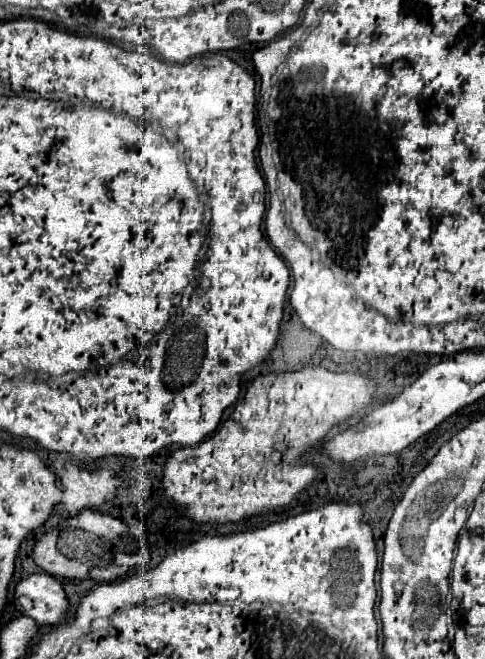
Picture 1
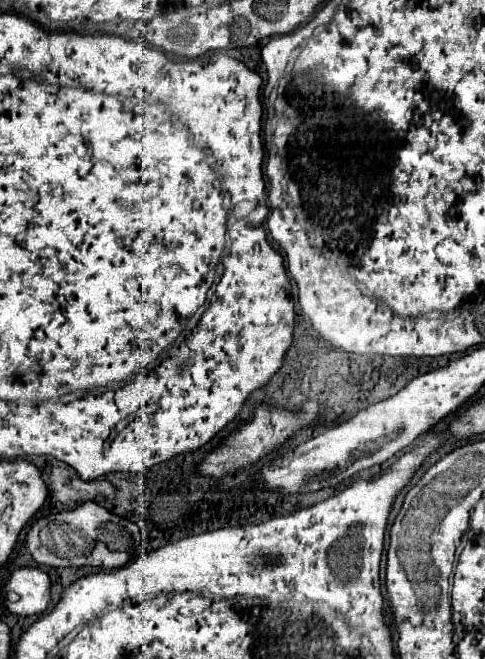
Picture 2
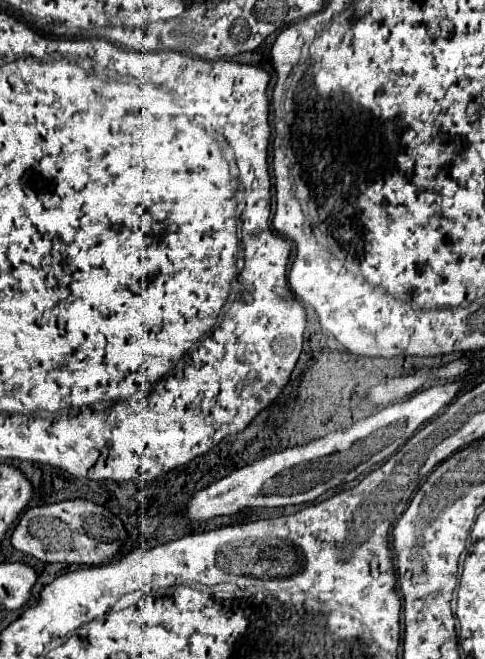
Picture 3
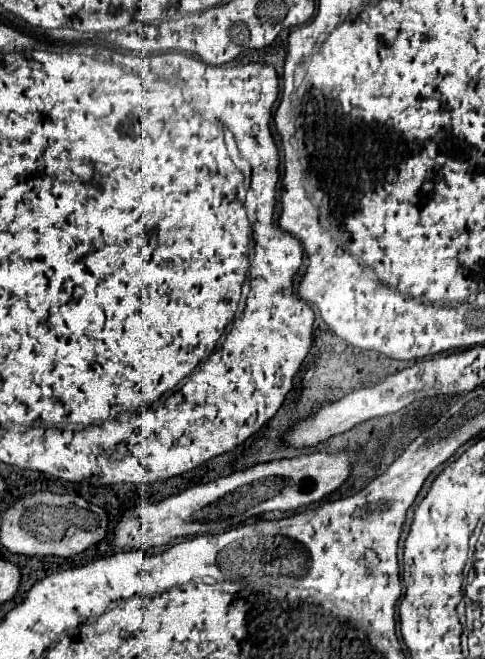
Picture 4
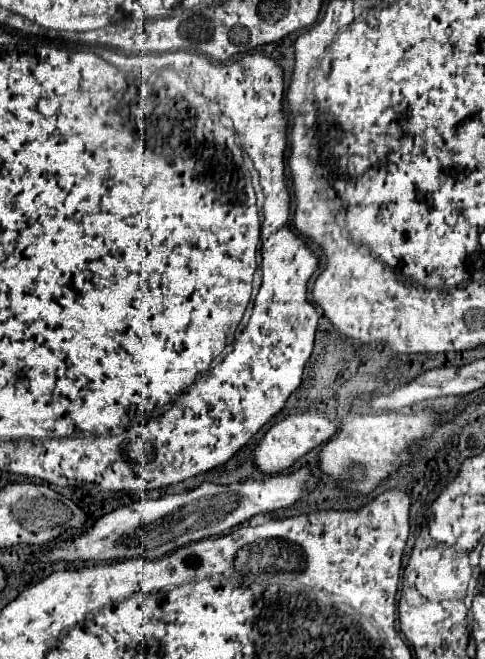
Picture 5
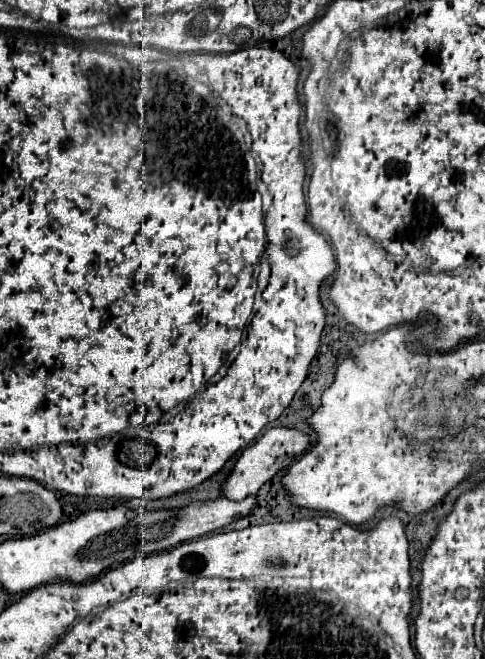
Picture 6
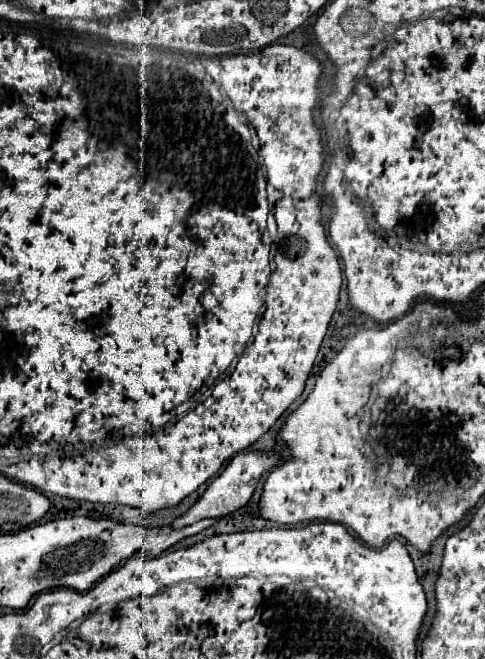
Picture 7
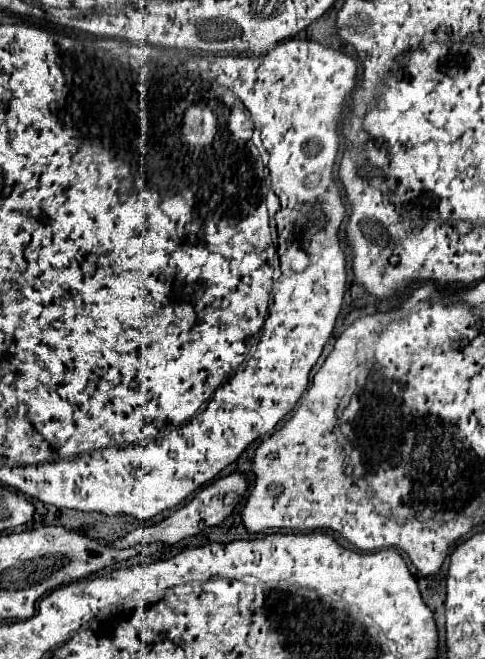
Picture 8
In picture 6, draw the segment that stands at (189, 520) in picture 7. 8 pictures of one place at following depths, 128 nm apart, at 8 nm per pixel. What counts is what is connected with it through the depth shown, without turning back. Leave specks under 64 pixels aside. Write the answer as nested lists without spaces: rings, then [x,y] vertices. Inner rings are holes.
[[[270,428],[264,432],[264,436],[248,446],[236,460],[232,472],[222,484],[222,496],[228,500],[244,500],[250,494],[256,494],[258,488],[274,478],[280,470],[284,470],[298,454],[302,454],[308,448],[308,438],[292,428]]]

